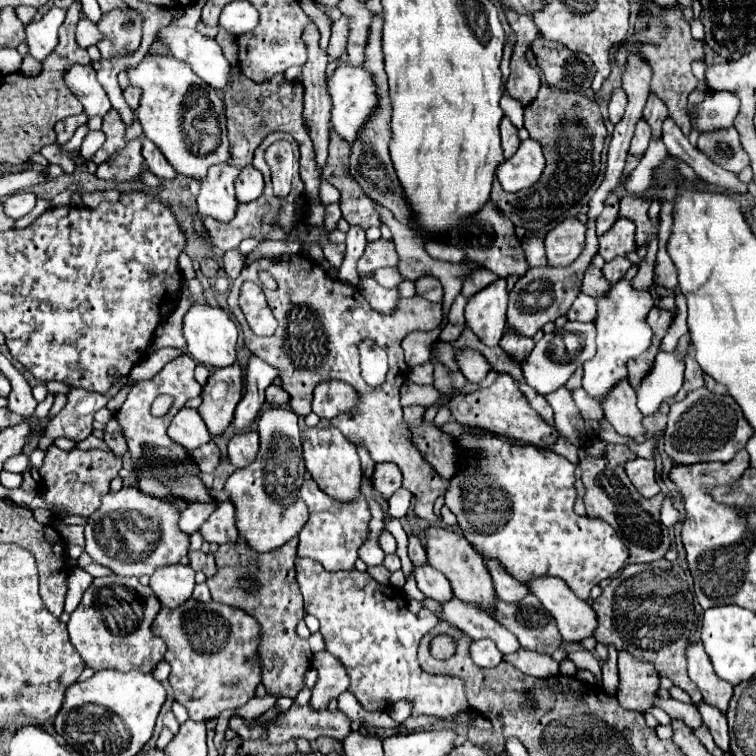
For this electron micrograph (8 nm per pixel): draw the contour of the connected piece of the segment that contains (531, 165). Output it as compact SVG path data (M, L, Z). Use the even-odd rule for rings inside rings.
M536 140L520 144L516 154L498 166L498 180L506 192L518 192L538 182L544 170L544 154Z

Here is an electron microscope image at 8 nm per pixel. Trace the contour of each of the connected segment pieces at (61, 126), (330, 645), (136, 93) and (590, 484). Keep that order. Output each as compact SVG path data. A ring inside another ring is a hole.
M78 114L78 116L68 116L68 118L64 118L64 120L60 120L58 124L56 124L56 134L58 134L58 144L64 144L64 142L68 142L72 136L74 136L74 132L76 132L76 128L80 126L80 124L84 124L86 122L86 116L84 114Z
M296 558L296 578L304 596L304 608L320 620L326 650L334 654L350 676L350 692L366 710L386 710L398 700L412 702L412 716L436 716L452 720L468 710L464 682L456 676L428 674L420 668L416 650L420 638L438 624L432 610L412 614L400 590L378 584L368 572L326 572L320 562Z
M128 86L128 88L124 90L124 98L126 98L130 110L136 110L138 104L140 104L140 88L136 88L136 86Z
M608 444L608 452L604 458L586 456L580 460L582 482L586 486L584 506L586 506L586 514L590 518L600 518L618 532L618 536L624 540L626 548L630 550L630 558L628 558L630 564L654 562L654 560L664 558L664 554L670 548L668 528L660 522L664 494L660 492L654 498L644 498L636 492L636 488L632 486L632 482L628 480L628 476L624 472L624 464L630 458L636 458L636 454L628 446Z

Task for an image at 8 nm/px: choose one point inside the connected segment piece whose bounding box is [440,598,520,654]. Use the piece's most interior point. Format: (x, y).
(476, 623)

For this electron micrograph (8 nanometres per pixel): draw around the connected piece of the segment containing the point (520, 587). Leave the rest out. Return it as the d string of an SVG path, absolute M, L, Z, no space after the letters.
M484 560L484 562L490 568L490 574L492 574L492 580L494 580L494 588L496 588L496 594L498 594L500 600L514 604L514 602L520 602L528 594L524 584L516 582L498 562L494 562L494 560Z

